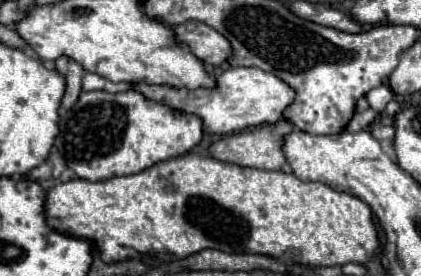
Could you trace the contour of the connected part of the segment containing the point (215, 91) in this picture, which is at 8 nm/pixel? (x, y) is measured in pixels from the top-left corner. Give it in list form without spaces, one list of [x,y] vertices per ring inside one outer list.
[[[228,68],[220,76],[216,76],[214,88],[196,88],[196,90],[174,88],[174,86],[156,86],[156,84],[146,84],[146,82],[114,84],[92,72],[86,72],[86,76],[82,78],[82,90],[86,90],[86,92],[88,90],[124,92],[130,88],[134,88],[148,100],[166,102],[166,106],[172,110],[200,116],[204,132],[208,132],[208,134],[232,134],[236,130],[248,128],[248,126],[274,124],[274,122],[282,120],[282,112],[294,100],[294,90],[286,82],[282,82],[274,74],[268,74],[268,72],[256,70],[256,68]]]

